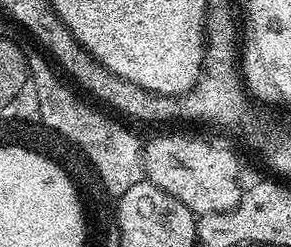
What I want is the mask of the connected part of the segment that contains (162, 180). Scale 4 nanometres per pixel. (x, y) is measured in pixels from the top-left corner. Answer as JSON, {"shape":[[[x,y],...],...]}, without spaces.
{"shape":[[[163,131],[160,137],[155,137],[150,142],[146,142],[143,150],[143,171],[146,180],[150,181],[151,184],[161,187],[161,191],[165,191],[169,195],[173,195],[177,199],[181,199],[181,203],[185,203],[185,207],[189,207],[191,212],[198,215],[201,213],[220,213],[221,211],[229,211],[233,207],[237,207],[237,203],[241,199],[245,185],[244,182],[239,182],[239,157],[231,149],[226,149],[223,145],[214,145],[211,141],[206,141],[203,137],[190,137],[187,133],[167,133],[171,131]]]}

